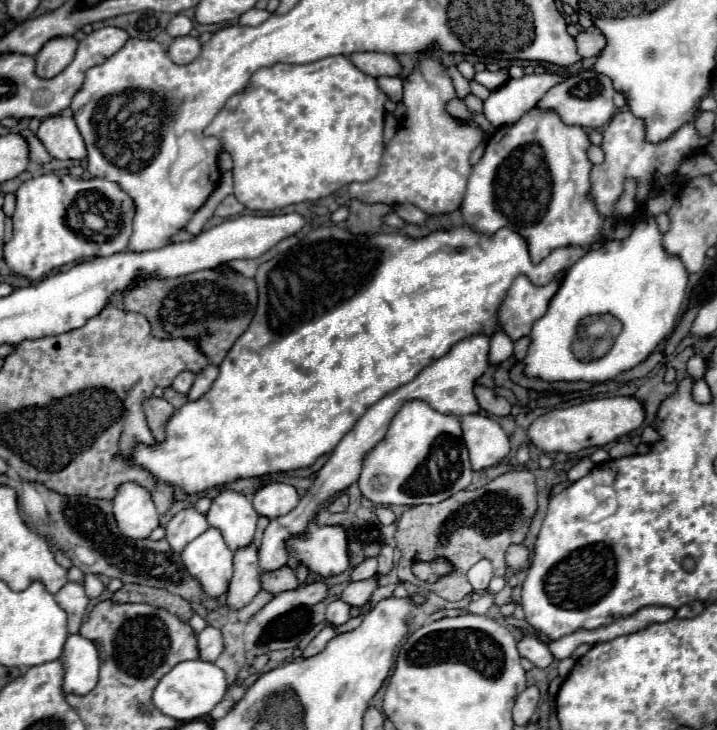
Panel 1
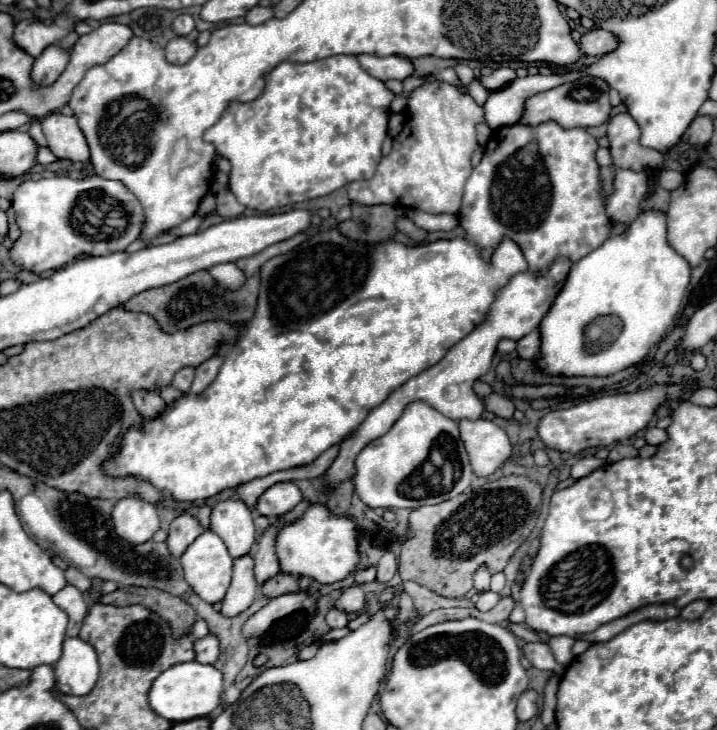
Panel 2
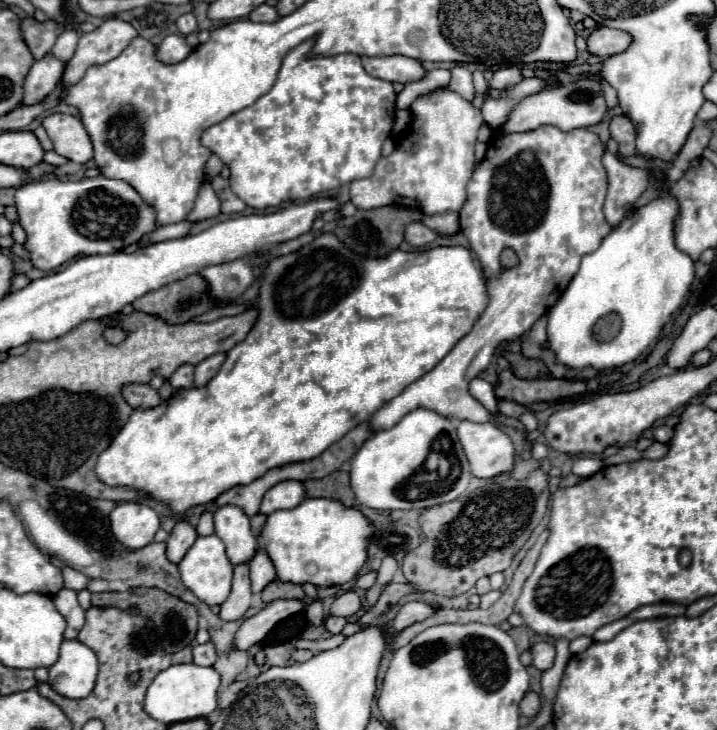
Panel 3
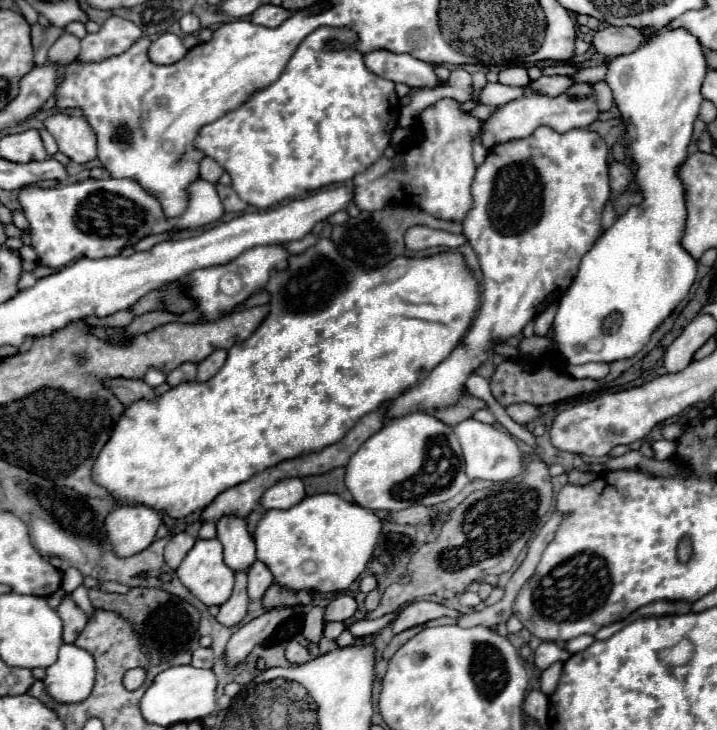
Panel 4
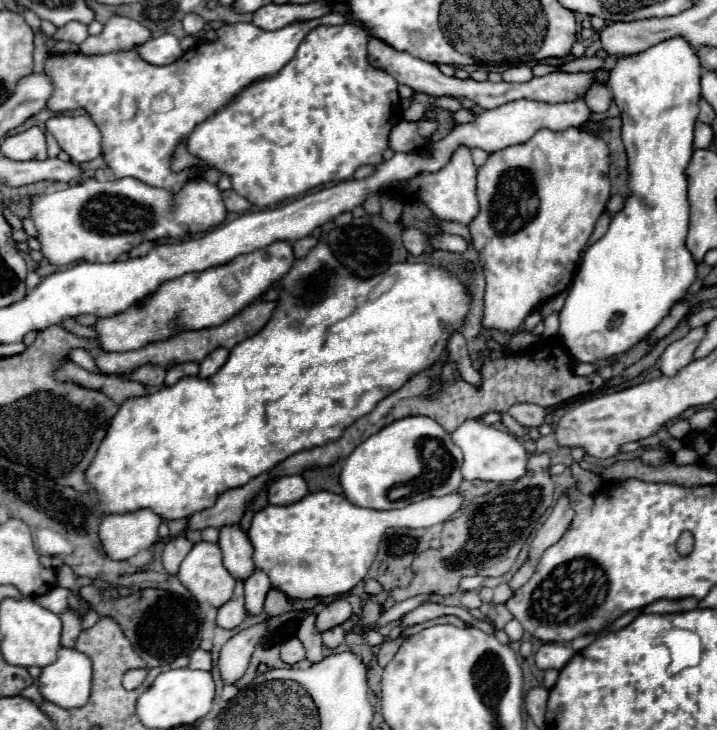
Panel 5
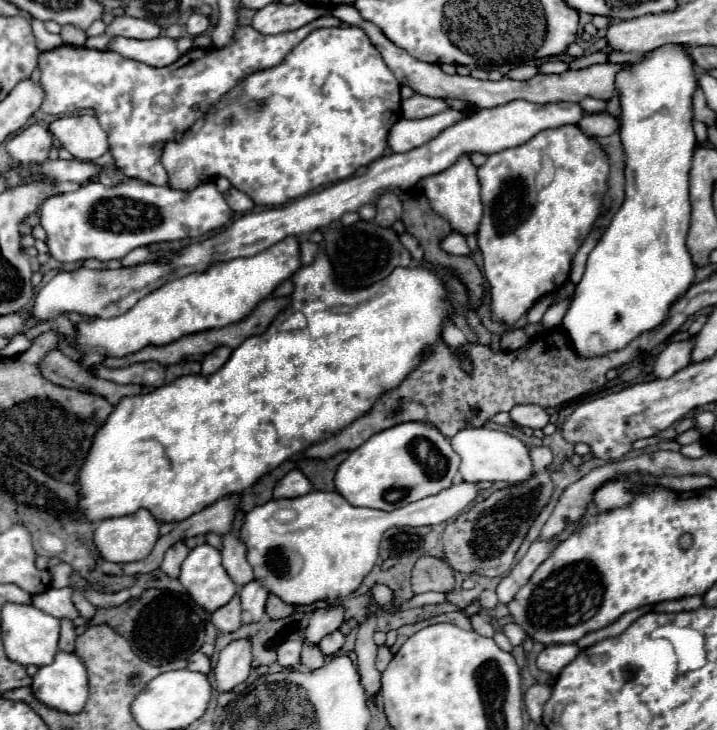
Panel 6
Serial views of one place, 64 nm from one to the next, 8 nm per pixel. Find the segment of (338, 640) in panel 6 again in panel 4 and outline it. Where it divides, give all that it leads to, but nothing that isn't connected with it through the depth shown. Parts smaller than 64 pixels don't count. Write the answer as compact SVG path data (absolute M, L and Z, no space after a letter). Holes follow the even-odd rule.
M326 622L326 626L324 626L324 636L326 636L328 640L336 640L344 630L346 630L344 622Z

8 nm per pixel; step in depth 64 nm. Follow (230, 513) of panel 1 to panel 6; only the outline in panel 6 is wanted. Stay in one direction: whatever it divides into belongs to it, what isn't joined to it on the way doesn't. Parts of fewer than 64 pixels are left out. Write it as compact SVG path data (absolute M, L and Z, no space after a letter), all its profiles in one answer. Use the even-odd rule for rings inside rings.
M232 532L222 536L222 566L238 586L244 586L254 578L252 566L246 560L246 544Z

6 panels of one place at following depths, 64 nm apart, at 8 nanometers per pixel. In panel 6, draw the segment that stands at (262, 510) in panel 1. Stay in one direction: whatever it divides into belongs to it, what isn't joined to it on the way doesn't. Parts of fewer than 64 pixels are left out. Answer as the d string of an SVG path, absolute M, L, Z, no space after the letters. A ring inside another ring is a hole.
M290 470L274 488L274 500L280 500L280 498L298 498L298 496L304 496L312 490L308 478L300 472L300 470Z

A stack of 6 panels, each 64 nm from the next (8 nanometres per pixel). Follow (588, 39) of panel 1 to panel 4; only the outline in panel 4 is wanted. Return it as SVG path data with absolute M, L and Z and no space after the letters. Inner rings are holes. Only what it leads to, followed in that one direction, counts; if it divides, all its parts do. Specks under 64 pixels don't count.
M602 26L592 36L592 46L598 54L606 58L622 56L634 52L640 44L644 44L646 32L638 28L616 28L616 26Z

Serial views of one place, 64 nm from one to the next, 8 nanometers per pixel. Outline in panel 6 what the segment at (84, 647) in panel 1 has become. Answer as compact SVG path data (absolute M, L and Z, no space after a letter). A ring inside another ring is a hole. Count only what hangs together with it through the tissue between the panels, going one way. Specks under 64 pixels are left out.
M58 652L56 660L42 666L32 678L34 696L50 708L80 712L88 700L88 672L74 652Z

